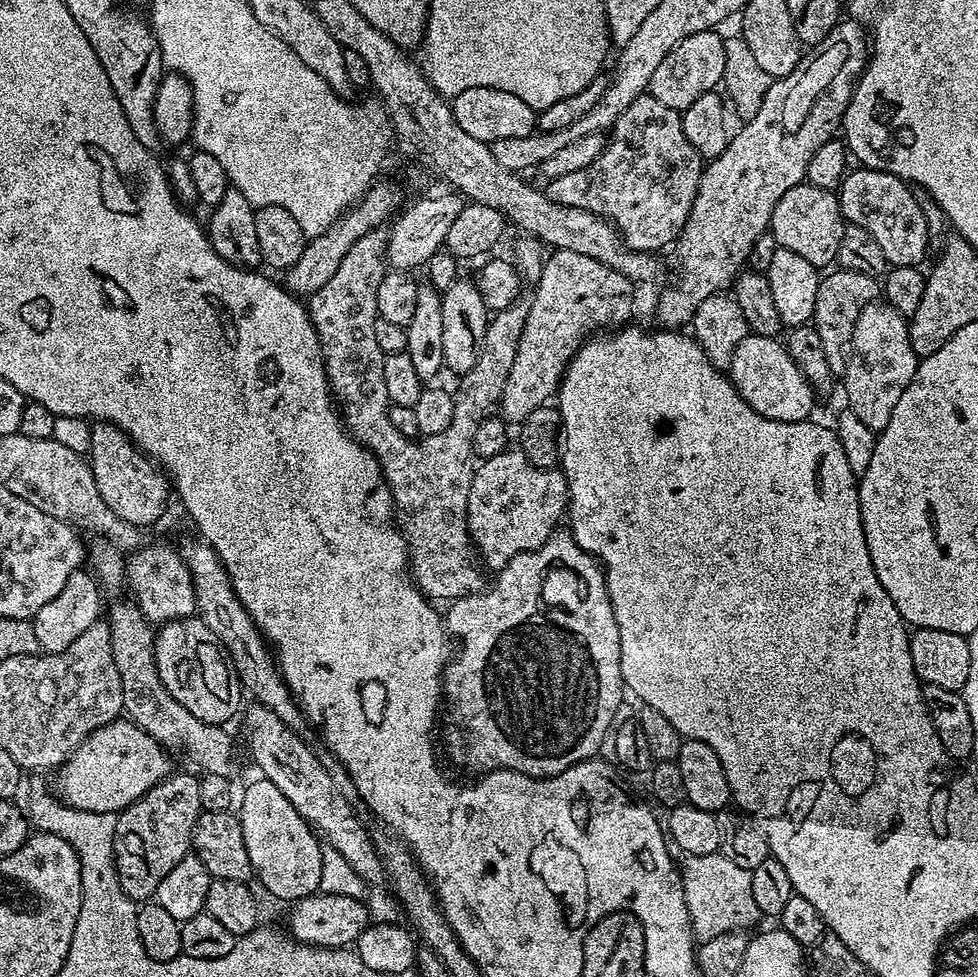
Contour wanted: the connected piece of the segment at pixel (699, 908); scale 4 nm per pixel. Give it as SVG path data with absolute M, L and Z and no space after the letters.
M720 852L684 856L678 867L692 923L692 934L697 941L718 938L718 934L727 932L743 932L751 929L751 924L761 923L758 905L754 903L754 890L750 890L751 872L742 870L742 866L730 862L730 858Z

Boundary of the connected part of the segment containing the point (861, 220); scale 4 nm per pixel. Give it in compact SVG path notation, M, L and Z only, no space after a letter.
M863 166L853 167L838 189L840 212L845 221L862 226L862 230L870 230L892 266L919 265L919 260L928 252L928 220L915 194L909 181Z

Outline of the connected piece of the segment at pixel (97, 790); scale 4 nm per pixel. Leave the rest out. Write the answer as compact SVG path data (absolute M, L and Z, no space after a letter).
M121 718L94 730L68 755L55 773L54 792L71 808L119 814L173 771L174 765L168 761L168 756L169 749L150 738L146 730L127 718Z

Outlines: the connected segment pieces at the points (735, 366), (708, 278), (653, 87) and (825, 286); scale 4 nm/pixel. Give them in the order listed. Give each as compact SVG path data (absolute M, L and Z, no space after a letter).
M750 334L746 338L742 338L738 350L734 352L730 379L732 385L738 390L738 394L742 394L742 398L751 408L758 410L758 414L762 414L762 418L770 418L774 422L805 423L811 417L808 415L811 414L812 407L815 406L816 400L818 400L817 393L812 391L810 382L802 374L800 366L794 362L794 358L790 358L787 347L774 336Z
M851 18L837 24L828 37L811 45L803 53L792 73L771 81L757 112L743 121L744 128L731 133L722 154L707 161L700 174L694 206L675 245L676 260L680 263L676 284L670 285L656 304L656 320L660 323L657 325L668 330L680 330L691 325L698 306L702 306L706 298L723 293L735 285L736 277L745 271L749 263L754 242L758 242L758 238L769 231L778 198L782 198L786 190L805 183L810 158L814 158L818 146L841 131L846 106L854 94L856 81L868 67L869 59L870 36L865 25L857 24Z
M709 30L690 34L690 38L678 42L678 46L662 58L658 70L654 70L654 78L650 78L648 87L650 95L658 98L662 106L683 110L690 106L690 102L702 98L702 94L713 91L723 81L726 70L724 39L719 31Z
M849 268L832 271L827 273L829 276L825 275L821 279L818 286L818 302L814 302L811 323L816 325L818 335L822 337L826 363L830 366L833 377L840 378L848 368L848 355L852 353L854 324L858 322L858 316L867 304L877 303L882 292L882 284L875 276L858 274Z

